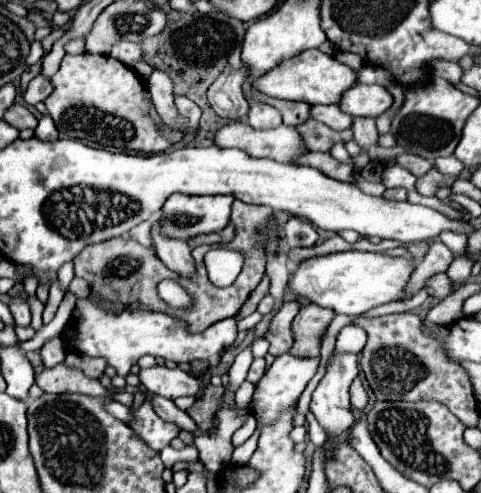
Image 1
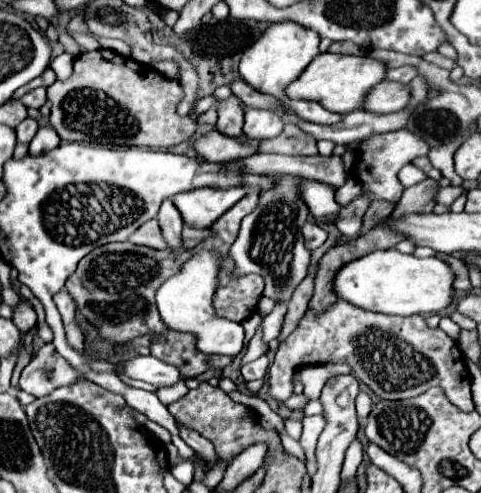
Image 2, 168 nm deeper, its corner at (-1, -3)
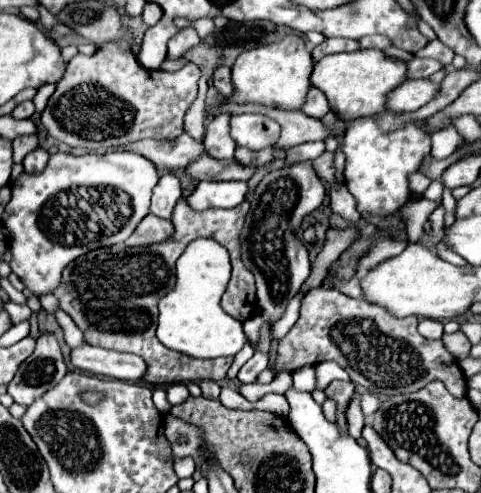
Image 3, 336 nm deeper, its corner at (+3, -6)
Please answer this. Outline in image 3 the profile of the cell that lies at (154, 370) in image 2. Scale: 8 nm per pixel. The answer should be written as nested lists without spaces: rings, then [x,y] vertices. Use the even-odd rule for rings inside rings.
[[[82,343],[80,347],[72,349],[70,361],[76,369],[120,381],[140,381],[146,371],[146,365],[138,355],[94,347],[88,343]]]

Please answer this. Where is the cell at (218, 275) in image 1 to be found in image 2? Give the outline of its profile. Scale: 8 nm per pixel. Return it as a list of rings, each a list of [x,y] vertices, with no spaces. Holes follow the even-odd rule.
[[[284,176],[272,190],[260,194],[258,208],[242,220],[240,234],[230,248],[234,276],[256,272],[264,278],[264,296],[276,302],[288,302],[294,288],[304,280],[310,264],[310,250],[302,242],[300,228],[308,220],[308,208],[298,196],[294,176]]]

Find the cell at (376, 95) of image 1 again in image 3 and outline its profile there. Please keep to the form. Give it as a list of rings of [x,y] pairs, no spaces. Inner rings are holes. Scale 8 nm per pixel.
[[[408,79],[392,93],[388,93],[386,109],[392,113],[416,111],[422,105],[426,105],[430,99],[434,99],[438,91],[440,91],[440,83],[434,83],[432,79]]]

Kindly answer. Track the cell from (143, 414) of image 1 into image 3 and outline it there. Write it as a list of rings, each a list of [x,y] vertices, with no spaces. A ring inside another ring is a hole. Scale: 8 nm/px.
[[[174,383],[174,385],[168,385],[168,387],[166,387],[166,393],[168,393],[168,401],[170,401],[172,405],[184,403],[184,399],[190,395],[184,383]]]

